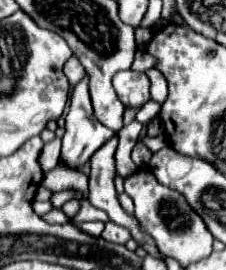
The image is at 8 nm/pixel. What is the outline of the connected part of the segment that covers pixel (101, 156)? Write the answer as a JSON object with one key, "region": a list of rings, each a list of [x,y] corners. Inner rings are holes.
{"region":[[[114,137],[114,141],[108,141],[108,145],[104,145],[100,151],[96,151],[96,155],[90,159],[90,165],[92,165],[90,203],[94,207],[106,211],[112,223],[126,227],[132,233],[134,241],[144,245],[146,233],[144,233],[140,221],[136,221],[134,215],[130,215],[122,209],[118,195],[116,195],[116,189],[114,189],[114,177],[116,177],[114,151],[116,151],[116,145],[118,145],[118,139]]]}

